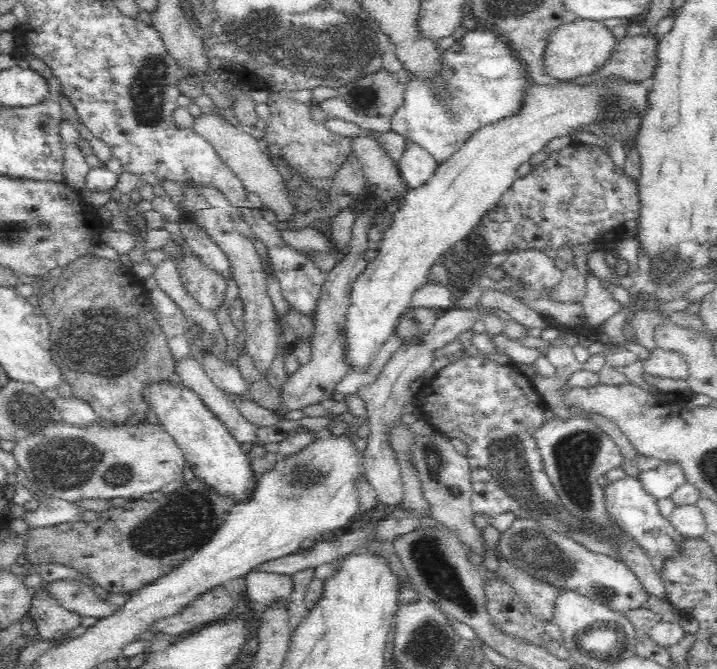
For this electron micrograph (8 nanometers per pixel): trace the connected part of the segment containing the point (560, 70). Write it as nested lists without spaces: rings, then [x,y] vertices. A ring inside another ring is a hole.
[[[576,19],[573,23],[563,24],[549,37],[543,53],[543,76],[555,82],[573,82],[578,78],[596,76],[596,73],[612,55],[616,38],[602,22],[590,19]]]

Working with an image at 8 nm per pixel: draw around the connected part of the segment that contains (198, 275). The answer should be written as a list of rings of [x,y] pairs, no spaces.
[[[194,254],[184,257],[179,265],[185,266],[181,281],[188,294],[197,299],[206,310],[218,309],[225,298],[227,282],[206,269]]]

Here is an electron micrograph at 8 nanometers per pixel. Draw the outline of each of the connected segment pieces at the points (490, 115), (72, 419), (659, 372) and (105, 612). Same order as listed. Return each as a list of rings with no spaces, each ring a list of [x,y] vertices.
[[[484,27],[463,30],[456,43],[446,50],[446,65],[450,66],[449,82],[454,88],[454,100],[450,104],[450,109],[454,109],[452,116],[447,116],[443,106],[432,100],[423,84],[411,80],[404,103],[390,118],[391,130],[425,148],[439,162],[450,158],[472,131],[511,116],[519,108],[519,90],[530,84],[514,54]]]
[[[51,395],[51,397],[60,421],[80,429],[100,425],[98,415],[80,399],[76,399],[74,396],[71,398],[59,398]]]
[[[659,346],[656,350],[653,350],[649,354],[649,358],[642,363],[642,374],[645,378],[650,377],[650,379],[682,379],[687,380],[689,372],[686,363],[676,355],[674,352],[666,352],[664,349],[661,349]]]
[[[58,580],[48,584],[47,593],[54,599],[62,602],[62,606],[80,616],[94,616],[103,619],[118,612],[121,606],[110,604],[94,594],[88,586],[74,580]]]

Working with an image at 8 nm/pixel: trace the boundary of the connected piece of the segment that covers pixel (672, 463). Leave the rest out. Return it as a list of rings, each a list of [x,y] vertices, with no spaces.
[[[660,460],[656,468],[640,472],[637,478],[641,480],[646,492],[657,499],[670,497],[676,488],[687,481],[679,460]]]

